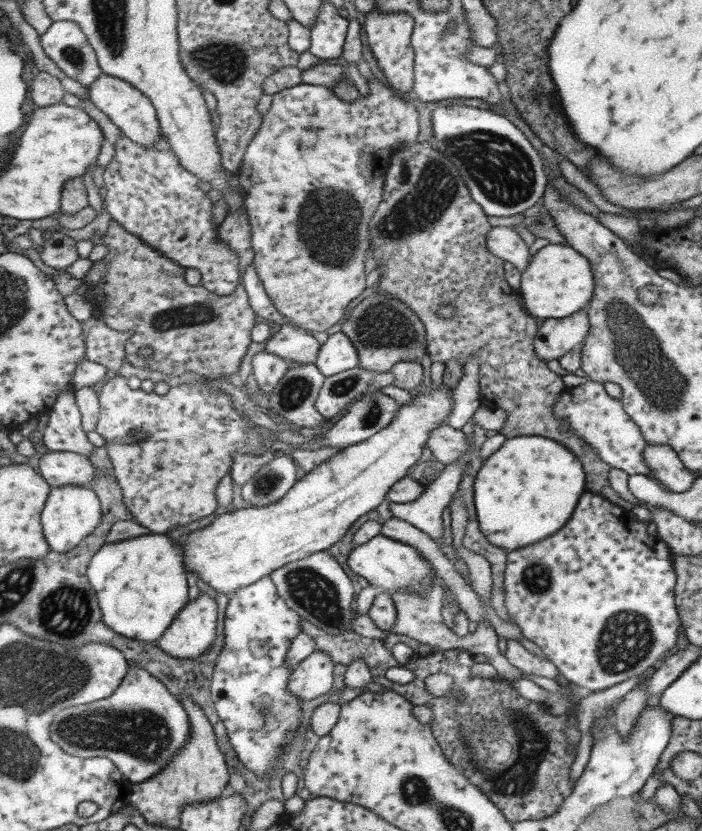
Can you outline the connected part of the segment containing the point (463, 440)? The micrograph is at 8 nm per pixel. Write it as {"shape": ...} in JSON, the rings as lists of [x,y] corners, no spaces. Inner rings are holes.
{"shape":[[[443,423],[432,430],[427,446],[435,458],[447,466],[466,455],[471,450],[472,442],[463,430]]]}

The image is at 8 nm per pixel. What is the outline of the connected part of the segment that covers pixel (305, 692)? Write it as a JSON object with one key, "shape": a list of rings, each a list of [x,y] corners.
{"shape":[[[317,650],[293,668],[288,688],[301,701],[319,698],[333,688],[336,666],[329,654]]]}

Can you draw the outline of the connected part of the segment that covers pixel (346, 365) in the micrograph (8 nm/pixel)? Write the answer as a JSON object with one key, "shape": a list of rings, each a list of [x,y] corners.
{"shape":[[[338,331],[329,335],[321,345],[315,366],[318,366],[326,377],[335,376],[360,366],[359,351],[345,332]]]}

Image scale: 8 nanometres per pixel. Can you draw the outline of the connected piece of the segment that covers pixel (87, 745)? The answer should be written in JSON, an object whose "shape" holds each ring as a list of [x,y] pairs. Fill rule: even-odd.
{"shape":[[[130,666],[128,676],[112,697],[62,710],[53,722],[54,741],[83,759],[110,758],[132,784],[157,776],[178,755],[192,735],[184,703],[144,667]]]}

